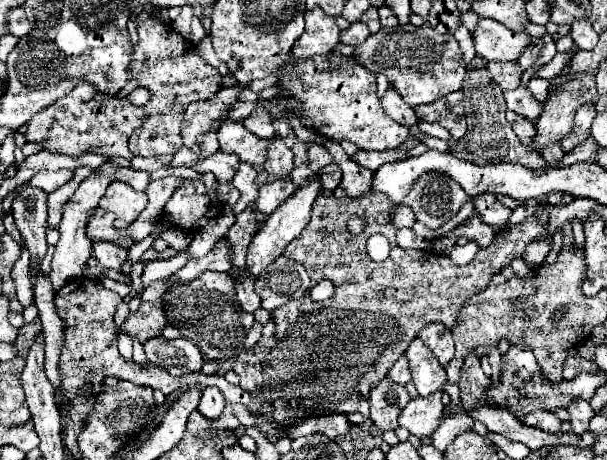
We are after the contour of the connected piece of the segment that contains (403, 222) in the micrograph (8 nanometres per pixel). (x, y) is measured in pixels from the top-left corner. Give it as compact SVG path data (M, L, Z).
M398 204L398 206L394 208L394 220L392 220L392 224L394 224L396 228L412 228L414 222L416 222L414 212L412 212L408 206Z

